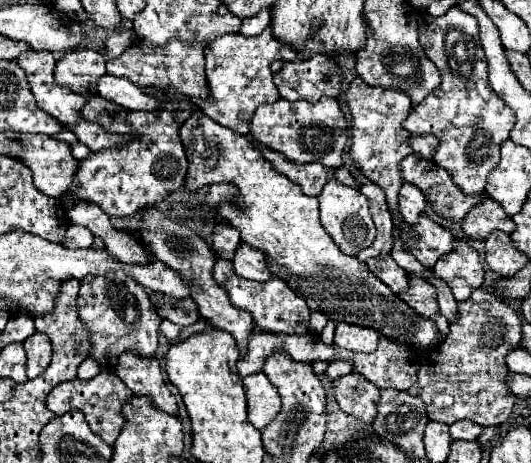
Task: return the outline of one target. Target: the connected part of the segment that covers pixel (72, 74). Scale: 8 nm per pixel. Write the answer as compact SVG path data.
M95 50L65 52L55 66L55 82L89 98L95 94L99 78L105 74L105 56Z

